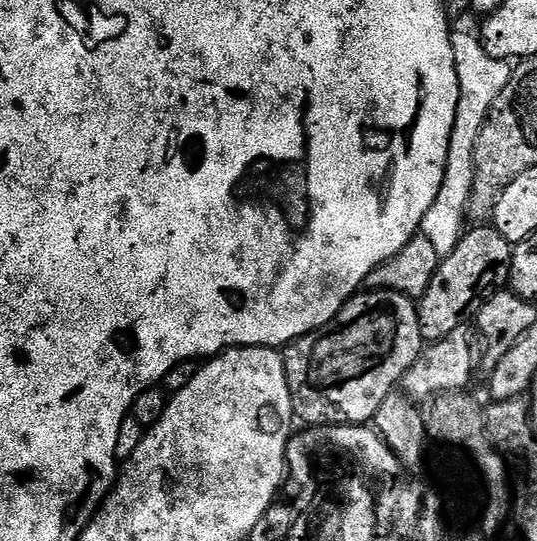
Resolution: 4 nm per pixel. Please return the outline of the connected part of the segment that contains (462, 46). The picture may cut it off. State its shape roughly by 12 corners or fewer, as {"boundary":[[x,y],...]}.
{"boundary":[[452,32],[459,99],[441,191],[421,233],[462,237],[476,139],[512,66]]}

